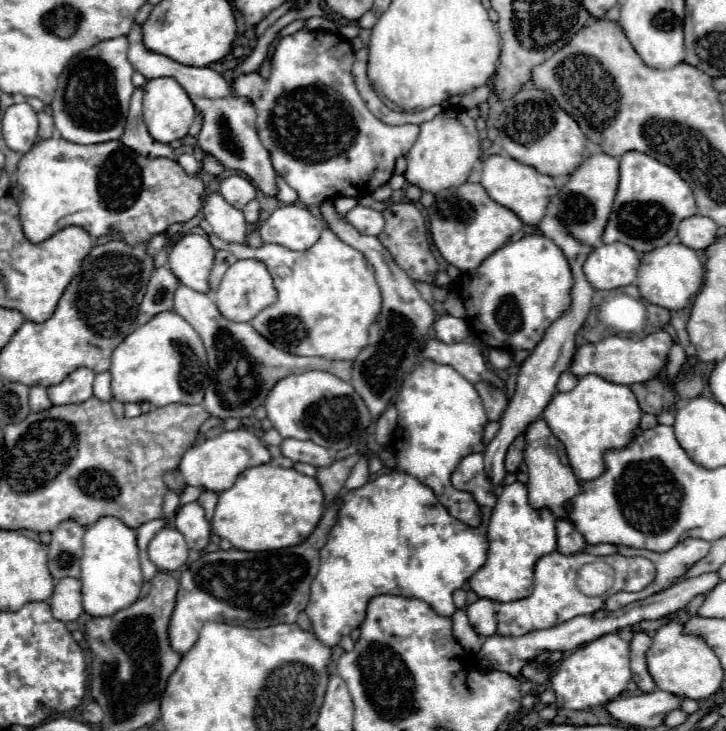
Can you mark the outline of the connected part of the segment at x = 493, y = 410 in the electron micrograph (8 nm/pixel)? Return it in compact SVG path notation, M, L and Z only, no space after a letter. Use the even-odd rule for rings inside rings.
M478 382L476 384L476 390L484 402L484 408L486 408L486 416L490 422L496 422L502 418L502 412L506 410L508 406L508 398L502 390L494 388L492 384L486 384L486 382Z

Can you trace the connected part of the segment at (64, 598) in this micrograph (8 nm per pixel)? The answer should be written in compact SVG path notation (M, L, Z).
M62 578L50 598L52 614L62 622L74 622L82 614L82 594L78 578Z

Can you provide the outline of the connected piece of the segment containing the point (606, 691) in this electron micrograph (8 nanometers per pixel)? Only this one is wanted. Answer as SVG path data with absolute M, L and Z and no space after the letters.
M604 634L598 640L578 648L568 654L552 672L550 686L556 692L558 708L570 710L586 710L586 708L602 708L614 698L618 698L628 682L632 680L630 672L630 646L618 634Z

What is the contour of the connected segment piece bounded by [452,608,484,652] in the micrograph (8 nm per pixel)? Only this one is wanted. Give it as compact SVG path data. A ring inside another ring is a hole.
M464 608L456 610L456 612L452 614L452 618L454 618L454 620L452 620L452 622L454 622L454 638L456 638L466 650L478 652L484 638L478 636L478 634L470 628L470 622L468 622L468 616L466 616Z

